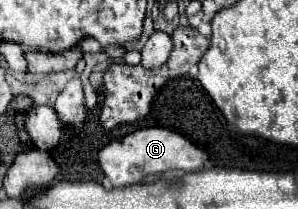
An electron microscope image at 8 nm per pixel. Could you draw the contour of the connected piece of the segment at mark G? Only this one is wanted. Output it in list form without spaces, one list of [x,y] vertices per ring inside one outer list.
[[[143,128],[133,134],[127,134],[121,140],[111,142],[99,152],[99,166],[111,178],[113,186],[133,186],[149,172],[163,172],[163,170],[199,170],[209,160],[207,152],[197,148],[193,142],[183,138],[177,132],[167,128]]]

